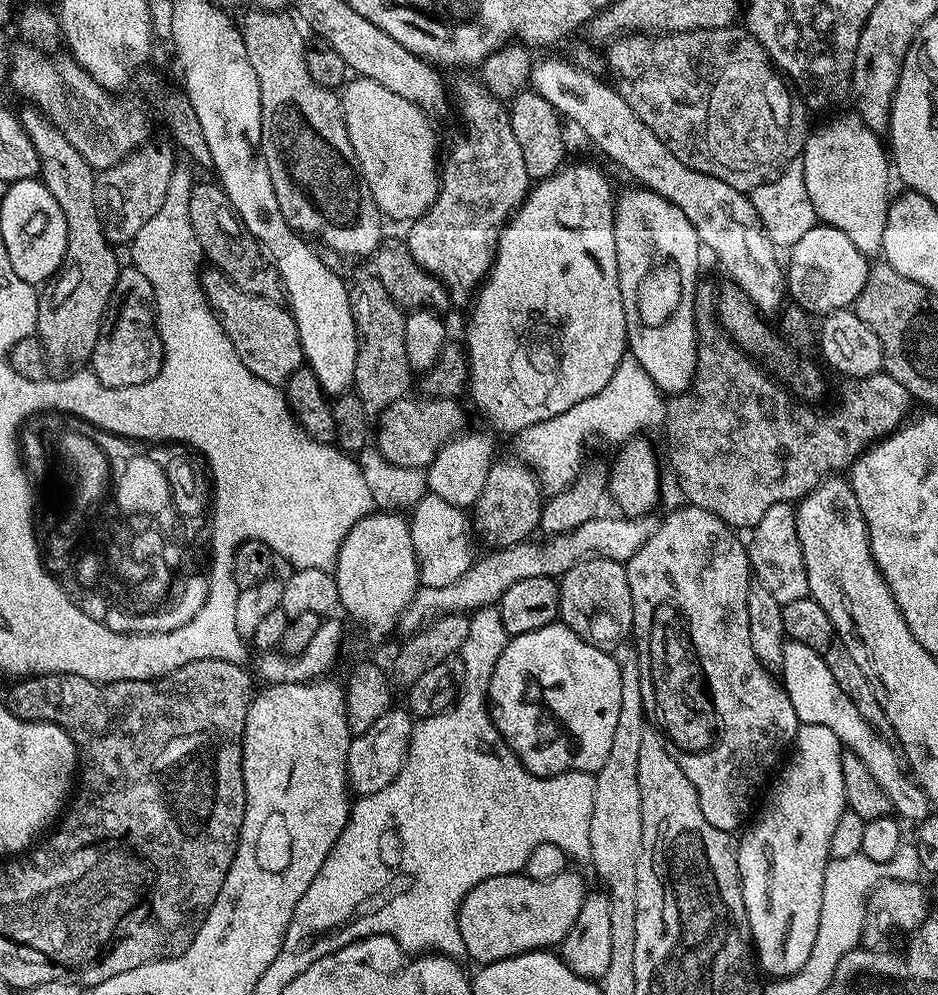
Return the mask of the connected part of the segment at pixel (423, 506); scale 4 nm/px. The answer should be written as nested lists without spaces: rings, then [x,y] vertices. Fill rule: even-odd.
[[[425,494],[422,499],[419,500],[417,504],[411,509],[410,512],[410,523],[408,529],[410,530],[410,538],[414,542],[414,554],[416,555],[416,565],[418,566],[418,570],[420,571],[420,579],[419,583],[423,585],[425,588],[442,588],[448,587],[451,584],[458,582],[460,578],[462,578],[466,573],[471,571],[474,565],[474,557],[472,558],[472,526],[474,530],[474,524],[471,520],[468,521],[469,513],[465,511],[465,509],[456,507],[455,504],[451,504],[450,502],[446,502],[442,498],[438,498],[437,496],[433,496],[431,494]]]

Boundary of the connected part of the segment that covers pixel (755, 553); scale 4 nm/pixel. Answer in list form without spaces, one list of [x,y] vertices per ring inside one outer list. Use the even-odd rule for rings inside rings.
[[[791,503],[770,506],[770,510],[766,510],[755,528],[751,529],[750,536],[752,541],[749,539],[746,547],[755,579],[760,579],[772,591],[769,593],[775,594],[775,600],[782,606],[805,599],[809,595],[807,572],[804,569],[802,547],[799,545],[796,529],[796,508]]]

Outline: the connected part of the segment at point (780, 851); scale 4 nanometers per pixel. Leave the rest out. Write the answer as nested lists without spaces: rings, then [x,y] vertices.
[[[801,724],[796,731],[794,747],[787,757],[788,765],[786,760],[779,769],[780,777],[771,781],[772,789],[770,784],[760,817],[758,812],[747,825],[748,833],[739,837],[736,846],[754,956],[759,967],[763,971],[765,968],[772,978],[794,975],[806,958],[810,958],[814,938],[818,938],[822,882],[830,859],[830,833],[846,811],[841,750],[840,739],[834,730],[826,726]]]

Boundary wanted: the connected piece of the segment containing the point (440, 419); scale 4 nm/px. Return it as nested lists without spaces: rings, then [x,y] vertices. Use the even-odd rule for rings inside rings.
[[[405,398],[394,402],[386,411],[379,413],[380,429],[375,429],[374,444],[380,449],[384,459],[394,466],[424,470],[440,453],[441,448],[461,431],[464,412],[460,409],[459,399],[412,399]]]

